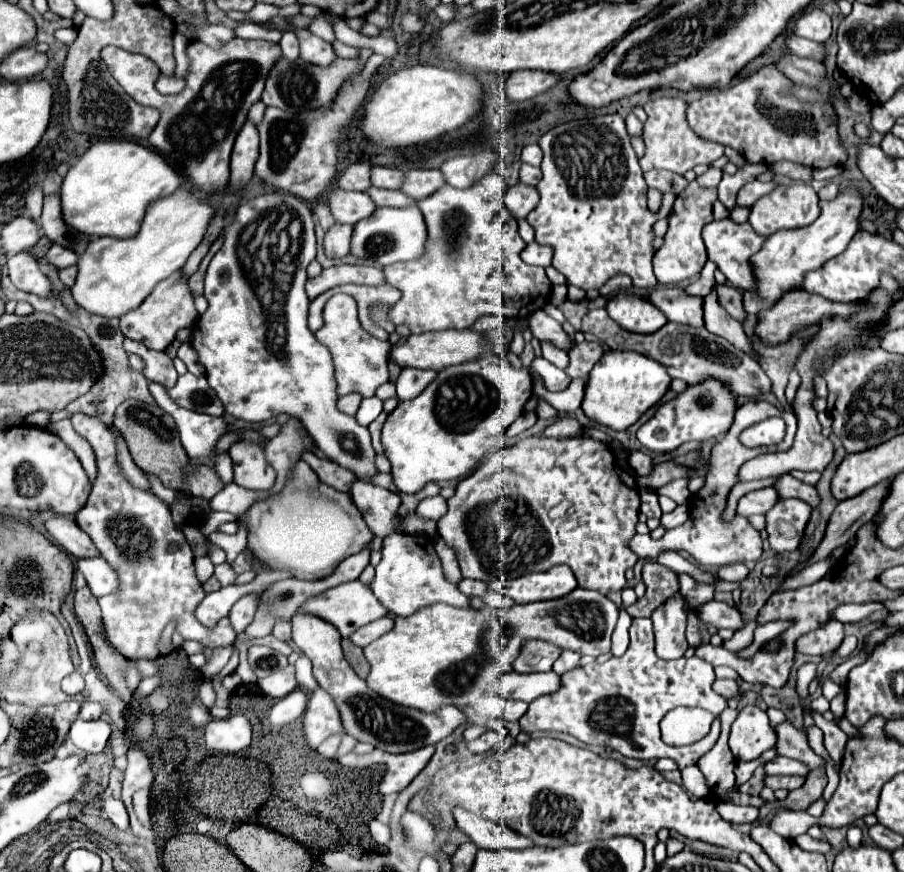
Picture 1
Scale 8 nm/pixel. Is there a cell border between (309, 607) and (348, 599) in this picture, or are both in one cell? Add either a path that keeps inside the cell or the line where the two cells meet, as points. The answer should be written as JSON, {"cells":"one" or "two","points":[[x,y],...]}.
{"cells":"one","points":[[328,605]]}

